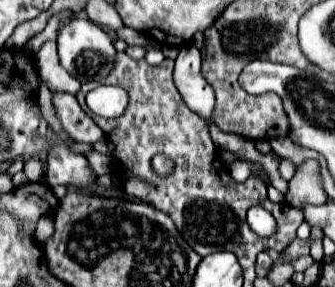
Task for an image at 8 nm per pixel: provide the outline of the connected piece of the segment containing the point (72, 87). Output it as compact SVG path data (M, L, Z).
M45 42L37 52L35 52L35 64L37 64L37 72L39 76L45 80L45 84L49 86L51 92L59 90L59 92L69 92L69 94L77 94L79 90L79 80L71 78L59 64L57 58L57 50L55 50L55 42Z

